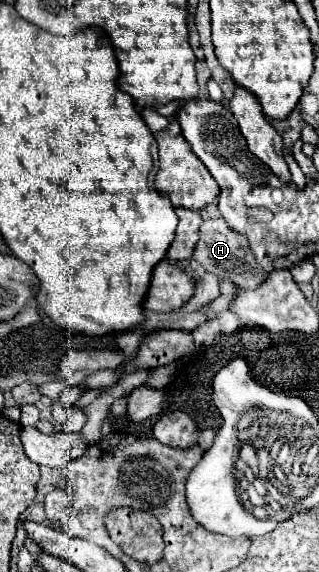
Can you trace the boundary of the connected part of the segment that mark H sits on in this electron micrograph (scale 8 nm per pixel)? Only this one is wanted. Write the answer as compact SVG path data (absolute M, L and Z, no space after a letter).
M205 219L199 235L201 237L199 237L199 243L195 247L193 259L205 271L215 273L219 279L227 277L227 279L235 281L237 285L241 285L243 289L257 289L265 281L265 271L255 261L253 253L249 249L249 241L245 241L245 237L241 237L239 233L233 233L233 229L229 229L225 219Z

